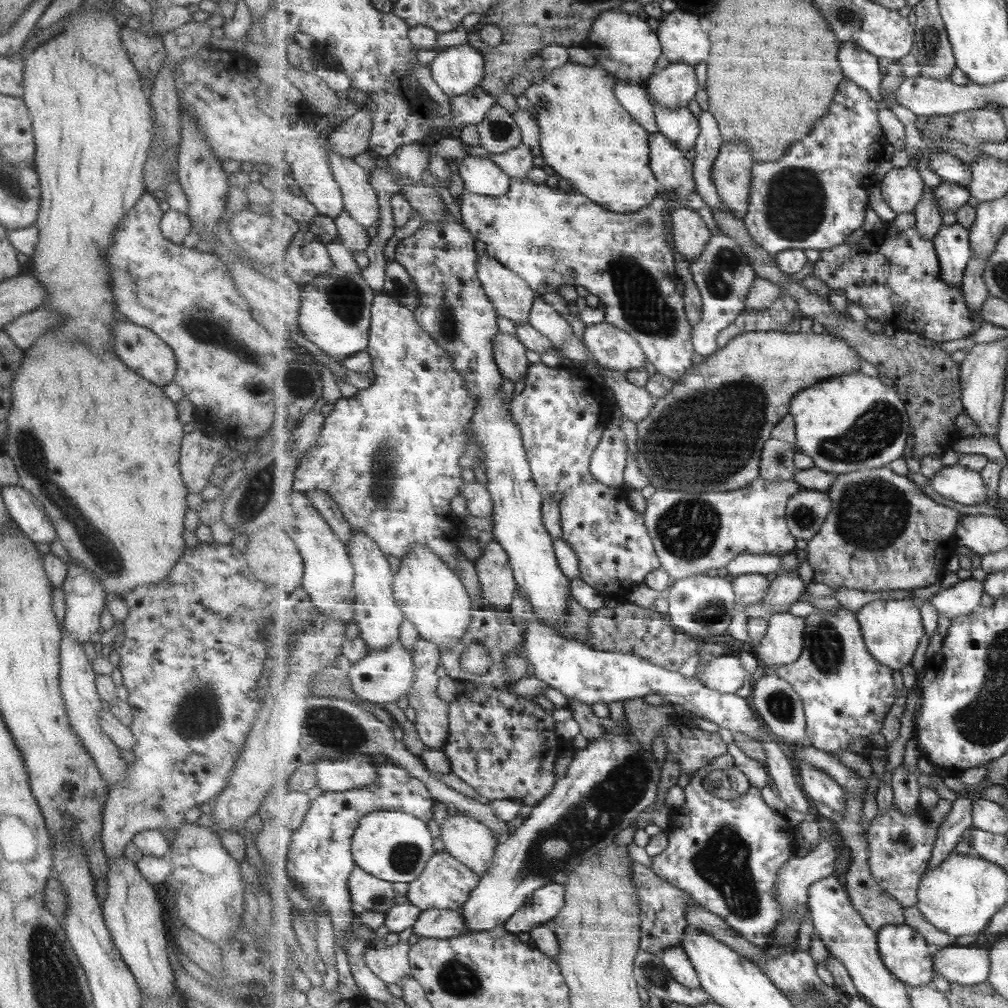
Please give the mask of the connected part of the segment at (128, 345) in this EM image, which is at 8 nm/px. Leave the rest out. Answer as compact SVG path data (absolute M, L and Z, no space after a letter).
M116 321L116 324L113 325L113 349L127 368L134 370L141 378L148 380L151 384L164 387L174 379L176 358L173 351L154 333L151 333L151 330L143 326L129 321Z

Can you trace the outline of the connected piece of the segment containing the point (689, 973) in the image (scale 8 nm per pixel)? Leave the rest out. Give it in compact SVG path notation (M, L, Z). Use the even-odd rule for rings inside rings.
M670 946L663 951L663 964L670 970L672 977L678 979L687 988L701 988L698 970L695 970L694 962L687 951L680 946Z

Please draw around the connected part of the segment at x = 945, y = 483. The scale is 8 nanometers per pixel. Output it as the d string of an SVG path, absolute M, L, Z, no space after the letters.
M958 464L946 466L935 478L931 478L931 487L946 499L961 504L993 503L995 496L990 494L983 475Z

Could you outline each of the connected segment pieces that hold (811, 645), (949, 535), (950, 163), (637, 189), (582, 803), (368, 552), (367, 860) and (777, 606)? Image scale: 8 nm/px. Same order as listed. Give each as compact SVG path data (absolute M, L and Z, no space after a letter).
M841 607L837 612L831 611L817 611L806 618L806 648L803 649L802 656L799 657L797 662L794 662L790 665L781 665L778 667L769 668L767 670L769 673L776 674L779 678L786 680L789 684L793 685L793 688L802 696L804 707L806 710L806 719L807 719L807 728L806 736L810 739L813 744L813 747L819 748L819 750L825 750L827 752L845 752L849 751L851 744L859 738L859 736L865 736L869 739L869 736L872 734L880 733L885 726L885 718L889 714L889 710L893 708L893 704L897 702L897 684L893 680L894 670L891 667L885 666L883 663L880 663L870 651L870 648L867 646L866 638L864 637L864 632L862 631L861 623L858 621L857 613L849 611Z
M889 466L839 474L829 494L833 501L832 513L821 532L807 542L805 550L814 572L812 581L828 584L832 589L856 588L867 592L927 588L940 582L948 571L947 563L958 553L958 528L964 514L935 503L915 482L895 474Z
M931 152L929 155L929 168L941 177L942 182L955 183L970 188L973 182L972 168L966 165L960 158L951 153L936 154Z
M567 63L555 68L543 84L531 85L525 91L536 108L540 126L540 148L545 163L571 182L573 189L587 195L607 210L623 215L650 205L659 194L661 184L652 169L650 132L619 102L615 87L617 78L599 64L593 66Z
M616 727L616 731L613 734L602 736L593 742L588 742L588 745L585 748L578 750L571 764L568 766L565 777L557 780L557 785L555 785L553 793L533 808L530 817L519 828L514 830L509 840L500 843L498 846L498 852L496 852L494 865L490 868L490 872L482 877L480 884L475 888L475 891L471 894L469 901L461 910L462 915L464 916L464 921L466 922L467 930L469 932L478 933L493 930L498 927L505 927L509 918L511 918L513 914L517 913L519 909L522 909L523 906L527 905L539 888L553 884L553 882L557 882L561 885L567 885L570 874L574 872L578 866L581 866L584 862L595 858L595 856L597 856L602 850L610 848L613 840L615 840L615 836L617 836L621 830L631 827L631 824L637 820L639 814L648 810L648 808L657 801L657 798L659 798L659 786L661 786L661 782L663 780L663 769L664 766L659 767L659 764L657 764L657 760L655 759L655 756L653 756L651 748L649 752L647 752L647 750L643 750L643 748L641 748L641 743L630 734L629 730L627 739L627 735L623 735L619 727Z
M352 528L353 538L350 540L350 558L354 562L355 592L356 592L356 624L360 629L360 635L369 651L381 650L399 642L401 638L401 626L406 622L406 614L399 606L394 595L396 574L391 570L391 564L387 555L375 540L369 538L362 530Z
M378 811L359 822L352 851L355 862L365 872L390 883L405 882L409 885L422 876L427 863L434 857L433 842L435 838L422 819L401 812Z
M781 571L770 583L767 596L761 602L774 614L787 612L790 606L799 601L806 590L805 582L797 571Z

